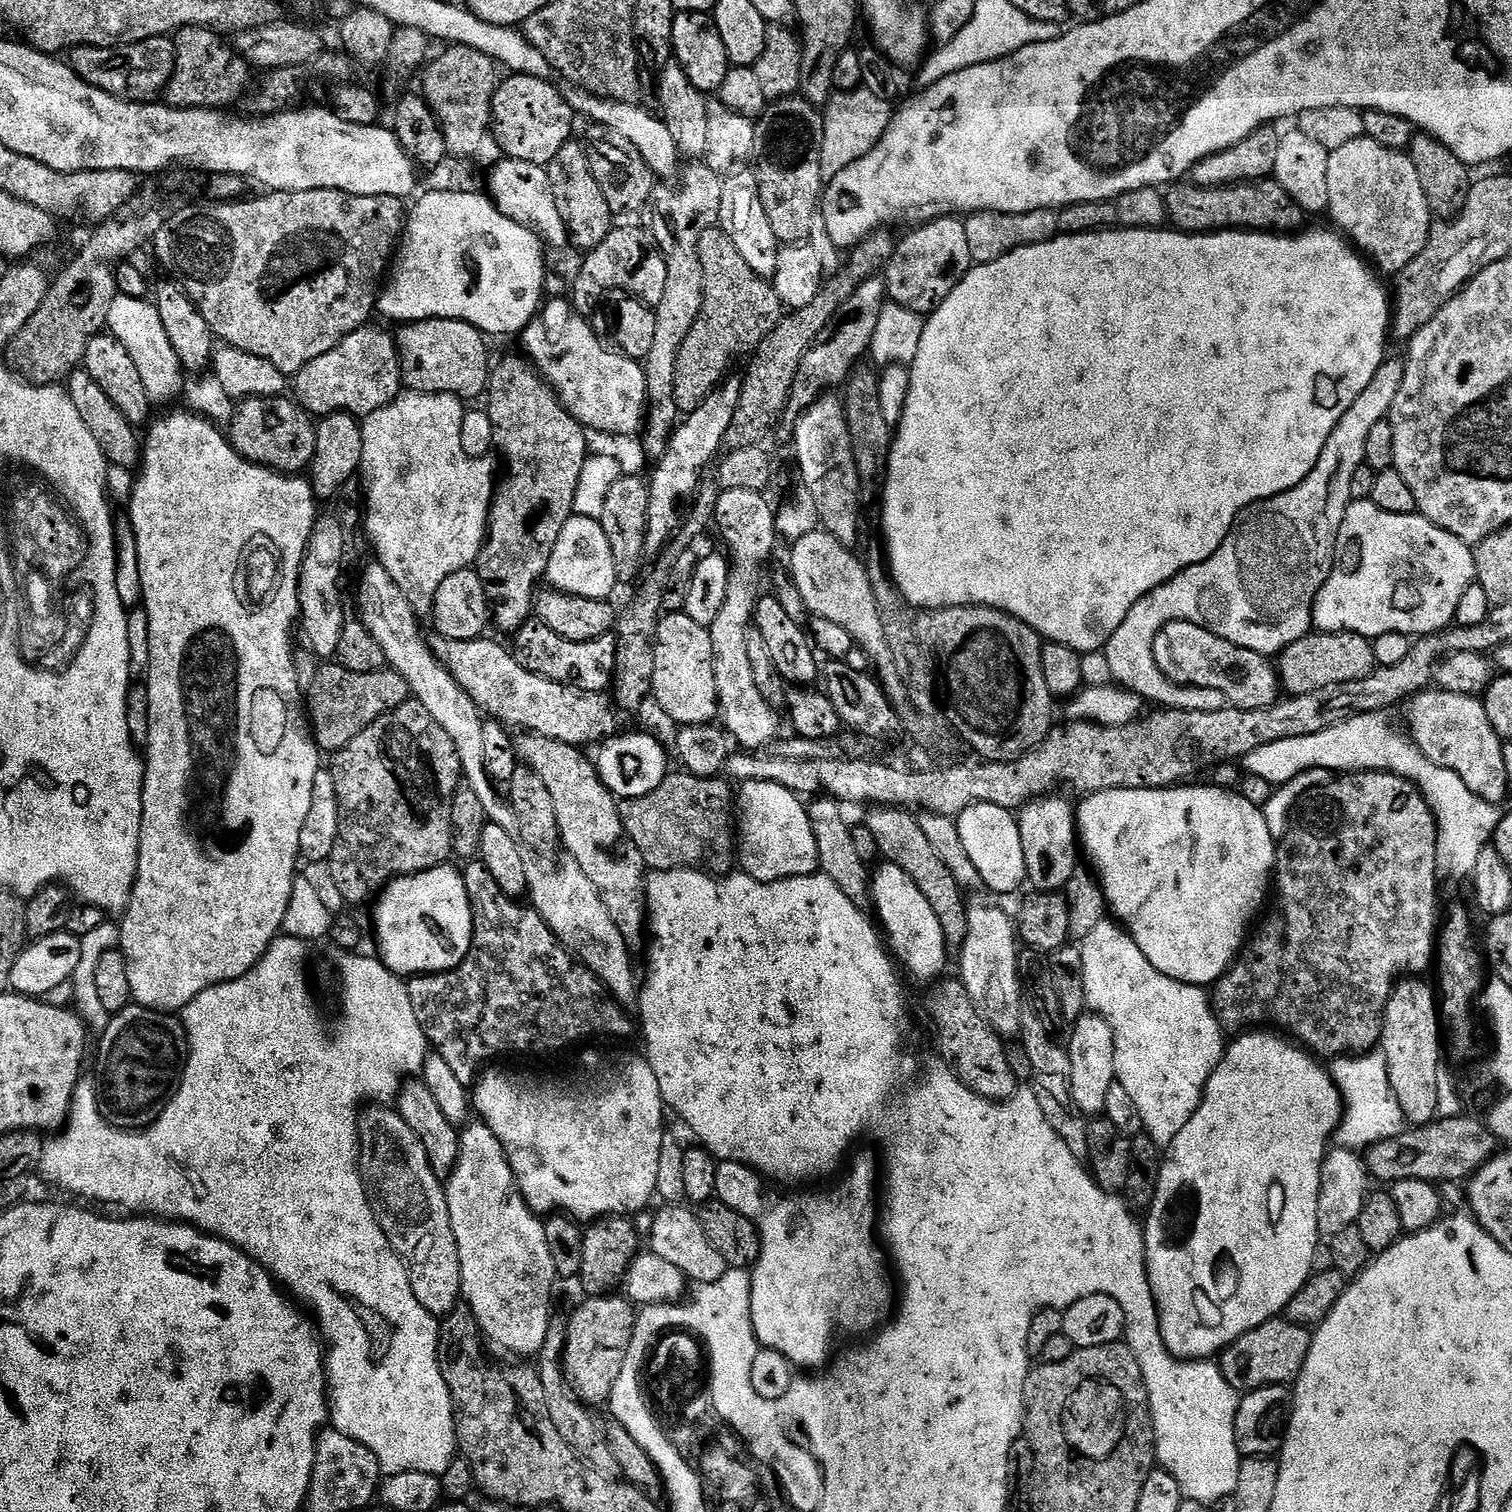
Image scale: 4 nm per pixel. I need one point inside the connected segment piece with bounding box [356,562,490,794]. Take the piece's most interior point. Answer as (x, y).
(385, 611)

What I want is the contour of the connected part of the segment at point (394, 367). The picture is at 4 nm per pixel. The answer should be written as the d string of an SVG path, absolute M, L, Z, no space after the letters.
M365 326L354 330L334 350L326 350L322 358L314 358L305 368L296 373L295 399L305 412L323 418L335 412L348 412L357 418L374 414L402 391L400 379L400 352L396 349L395 335L380 328Z

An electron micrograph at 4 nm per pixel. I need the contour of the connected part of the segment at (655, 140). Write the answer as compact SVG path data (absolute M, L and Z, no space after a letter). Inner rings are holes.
M583 90L569 91L567 97L568 104L577 117L585 116L586 119L593 120L594 123L601 124L604 128L613 128L621 136L621 138L619 137L621 141L629 140L629 142L624 142L631 145L635 155L644 159L653 177L660 178L660 176L672 175L675 177L677 175L676 160L678 161L678 153L676 143L674 138L670 138L670 130L664 125L664 121L659 115L653 114L651 116L646 109L635 108L637 105L632 102L602 100L599 96L594 96L592 93Z

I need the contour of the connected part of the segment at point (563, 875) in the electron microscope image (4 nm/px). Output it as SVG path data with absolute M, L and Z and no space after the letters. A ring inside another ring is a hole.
M561 855L557 864L547 864L544 858L525 859L526 893L531 907L535 908L550 926L552 933L567 952L571 952L581 964L592 971L608 988L608 993L626 1010L638 1004L638 976L632 969L632 958L628 954L630 944L599 898L599 891L582 872L578 862L570 855ZM536 859L536 860L532 860Z

